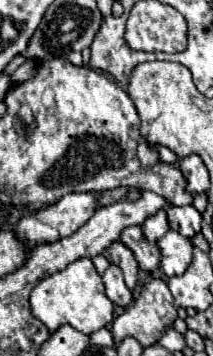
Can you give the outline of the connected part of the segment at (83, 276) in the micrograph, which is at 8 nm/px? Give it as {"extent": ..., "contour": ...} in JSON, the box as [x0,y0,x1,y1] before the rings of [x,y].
{"extent":[30,257,114,333],"contour":[[[86,257],[42,279],[30,293],[30,309],[32,315],[38,317],[48,327],[50,333],[54,333],[58,327],[66,323],[72,325],[74,329],[92,329],[94,333],[102,327],[108,327],[114,319],[114,305],[104,295],[102,277],[96,273],[92,261]]]}

